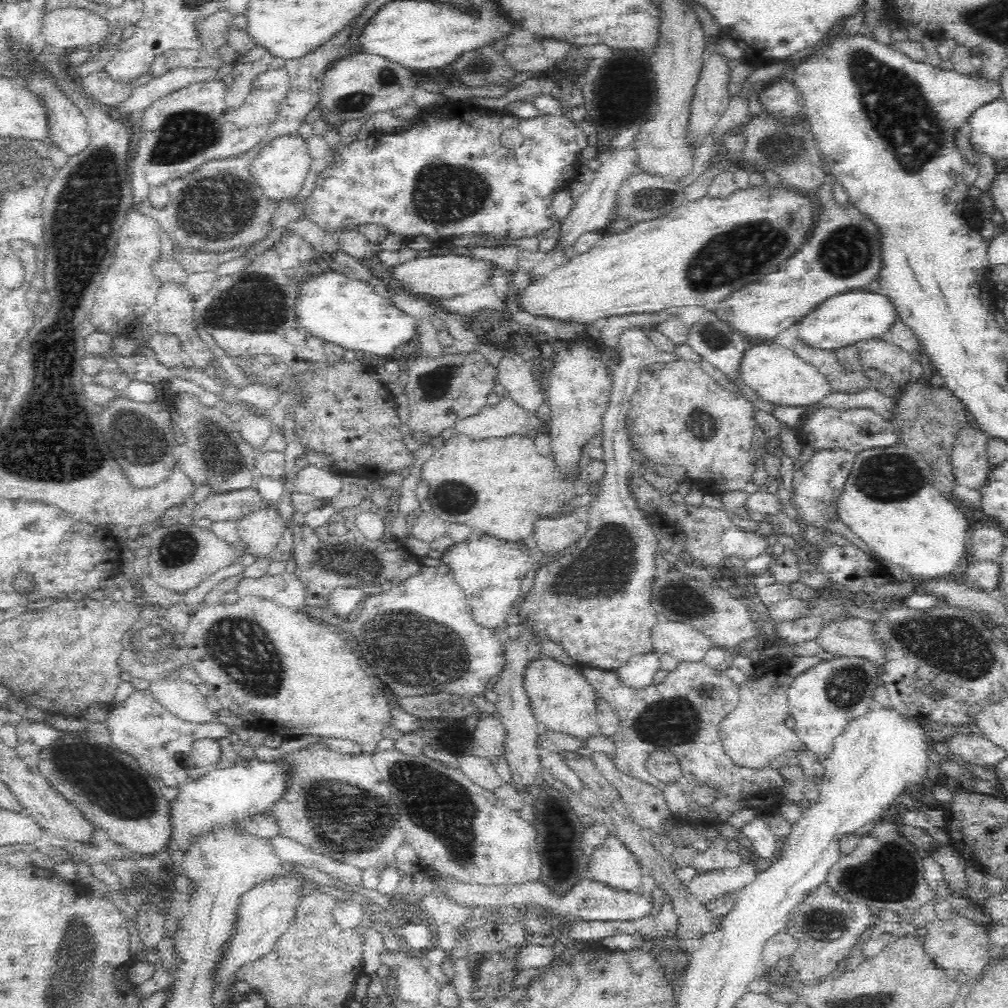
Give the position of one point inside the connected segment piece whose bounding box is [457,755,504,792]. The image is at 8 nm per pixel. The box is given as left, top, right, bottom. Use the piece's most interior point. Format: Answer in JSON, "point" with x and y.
{"point":[478,770]}

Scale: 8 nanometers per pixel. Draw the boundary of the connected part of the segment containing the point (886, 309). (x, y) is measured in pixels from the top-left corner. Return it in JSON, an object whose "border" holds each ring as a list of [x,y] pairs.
{"border":[[[870,290],[844,291],[821,300],[813,309],[802,315],[794,326],[797,341],[812,349],[831,350],[847,344],[856,344],[862,339],[885,337],[888,327],[895,321],[897,314],[890,299],[881,292]]]}

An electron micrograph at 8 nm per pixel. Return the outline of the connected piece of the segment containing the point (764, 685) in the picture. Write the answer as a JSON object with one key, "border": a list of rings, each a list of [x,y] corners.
{"border":[[[771,657],[768,661],[754,659],[755,670],[750,678],[739,685],[736,708],[721,722],[720,738],[726,754],[737,766],[758,770],[781,762],[787,751],[799,752],[802,742],[789,720],[788,688],[795,678],[790,673],[788,659]]]}

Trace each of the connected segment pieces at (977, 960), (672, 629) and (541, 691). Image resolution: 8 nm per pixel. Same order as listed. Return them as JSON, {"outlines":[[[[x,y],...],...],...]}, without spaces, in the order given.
{"outlines":[[[[952,910],[952,920],[937,920],[926,924],[927,934],[924,936],[924,949],[935,961],[935,964],[944,971],[956,970],[962,972],[972,981],[981,975],[981,972],[990,962],[990,947],[992,946],[986,932],[982,926],[977,925],[974,921],[961,917]]],[[[662,619],[653,629],[654,651],[668,653],[678,662],[700,662],[713,647],[712,638],[687,623]]],[[[550,658],[532,660],[526,666],[524,689],[530,697],[534,718],[548,730],[568,733],[584,740],[599,736],[601,725],[596,710],[598,693],[576,668]]]]}

